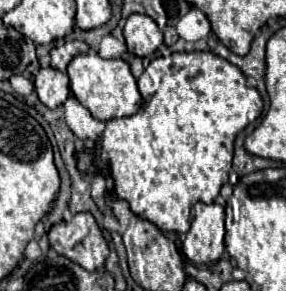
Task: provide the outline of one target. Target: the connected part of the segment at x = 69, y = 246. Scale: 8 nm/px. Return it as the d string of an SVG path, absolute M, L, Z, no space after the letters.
M78 212L70 222L52 226L48 238L58 254L78 262L86 270L102 268L108 258L108 242L90 212Z

